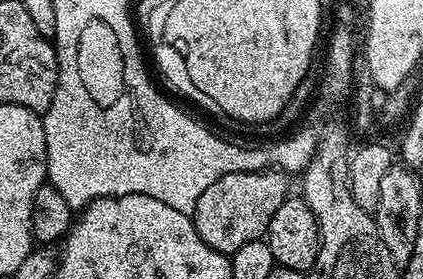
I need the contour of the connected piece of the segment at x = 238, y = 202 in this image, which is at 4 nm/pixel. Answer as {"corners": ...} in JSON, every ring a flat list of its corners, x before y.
{"corners":[[275,168,233,172,229,176,221,176,221,180,213,180,213,184,209,184,205,192,201,192,193,211,197,236,205,244,209,244,209,248,228,256,235,254,237,248,241,248,241,244,263,238,269,228,269,220,273,220,273,212,277,212,277,208,281,208,281,204,289,196,287,182,289,182,288,175]]}

